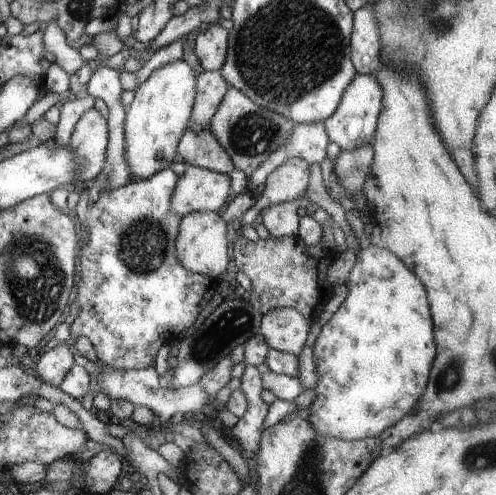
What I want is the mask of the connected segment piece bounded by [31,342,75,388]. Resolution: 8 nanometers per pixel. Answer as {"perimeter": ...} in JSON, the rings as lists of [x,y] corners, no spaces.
{"perimeter":[[[61,342],[45,352],[31,368],[42,382],[56,388],[62,384],[63,378],[74,364],[74,349]]]}

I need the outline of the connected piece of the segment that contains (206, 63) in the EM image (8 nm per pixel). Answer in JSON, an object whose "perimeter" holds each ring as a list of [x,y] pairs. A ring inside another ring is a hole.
{"perimeter":[[[218,23],[199,30],[193,40],[196,54],[202,68],[206,71],[220,71],[228,56],[229,30]]]}

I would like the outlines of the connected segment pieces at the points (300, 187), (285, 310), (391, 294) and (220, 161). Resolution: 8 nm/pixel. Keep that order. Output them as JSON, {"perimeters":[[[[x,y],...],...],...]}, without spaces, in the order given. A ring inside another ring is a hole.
{"perimeters":[[[[290,158],[288,162],[276,168],[266,178],[266,188],[260,194],[256,204],[243,213],[240,224],[252,225],[256,218],[260,217],[260,212],[264,208],[303,198],[310,180],[308,168],[310,168],[309,161],[300,158]]],[[[280,307],[262,315],[259,334],[271,349],[298,356],[306,344],[310,324],[292,307]]],[[[370,245],[365,250],[361,249],[357,253],[356,264],[354,264],[354,268],[352,268],[352,272],[350,272],[350,276],[345,282],[348,295],[332,318],[322,326],[319,336],[312,346],[318,379],[316,388],[314,388],[316,398],[308,408],[309,417],[306,418],[318,434],[322,434],[326,438],[338,438],[338,440],[347,441],[377,437],[386,428],[394,426],[398,420],[404,418],[424,394],[428,378],[430,378],[430,368],[432,368],[432,362],[434,362],[436,356],[436,342],[434,342],[434,326],[432,326],[432,316],[430,316],[430,304],[428,304],[428,296],[426,296],[426,290],[424,290],[422,282],[418,280],[417,276],[414,276],[411,269],[402,264],[402,260],[393,252]]],[[[210,125],[198,134],[188,127],[177,150],[181,161],[194,167],[205,168],[224,176],[235,168],[224,146],[214,138]]]]}

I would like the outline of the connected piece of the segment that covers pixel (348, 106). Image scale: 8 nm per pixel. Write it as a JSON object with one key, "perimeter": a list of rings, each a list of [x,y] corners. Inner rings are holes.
{"perimeter":[[[357,74],[353,84],[346,88],[337,111],[324,121],[331,142],[338,144],[342,150],[354,150],[354,148],[370,144],[376,136],[378,119],[381,116],[382,108],[385,107],[382,104],[384,99],[385,93],[382,92],[382,86],[378,84],[376,76]]]}

